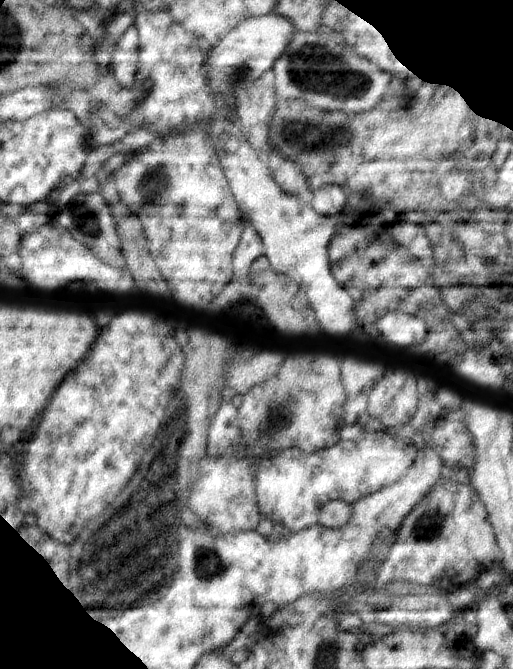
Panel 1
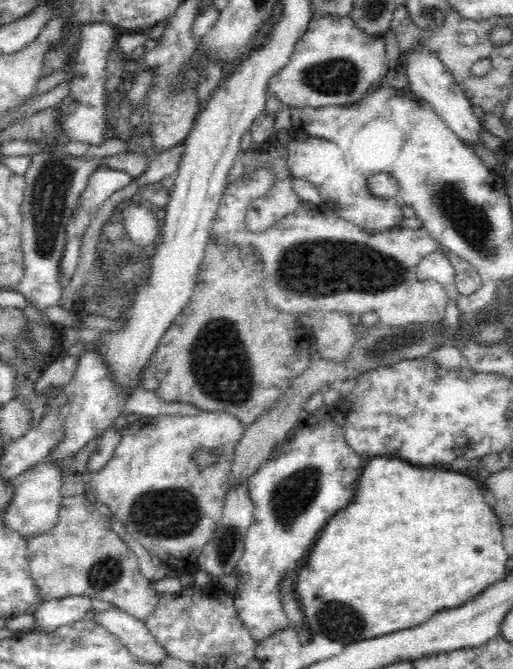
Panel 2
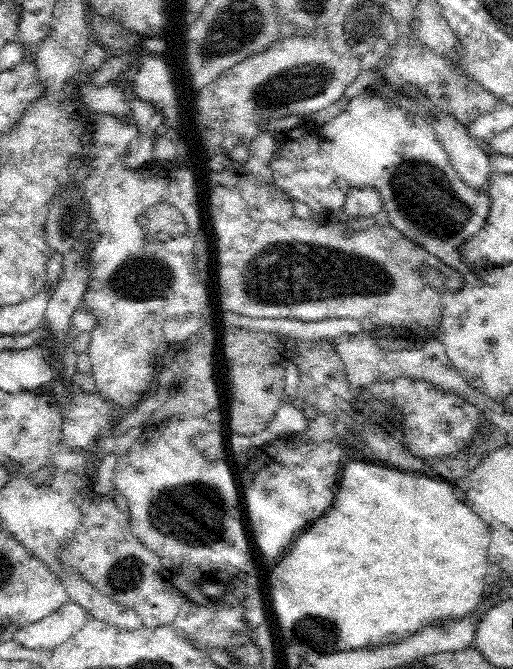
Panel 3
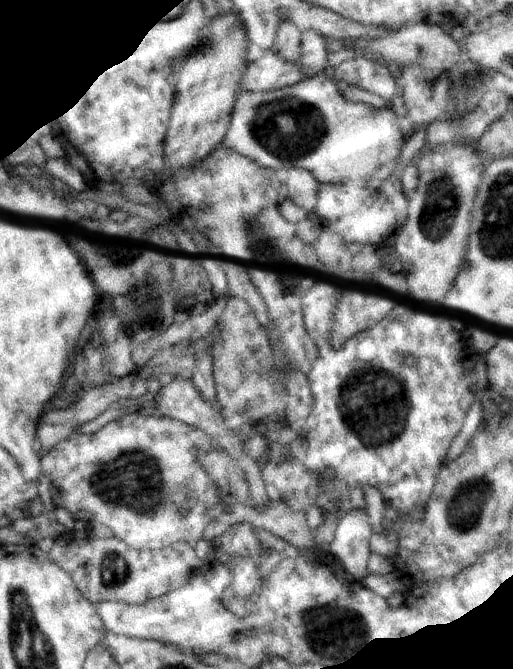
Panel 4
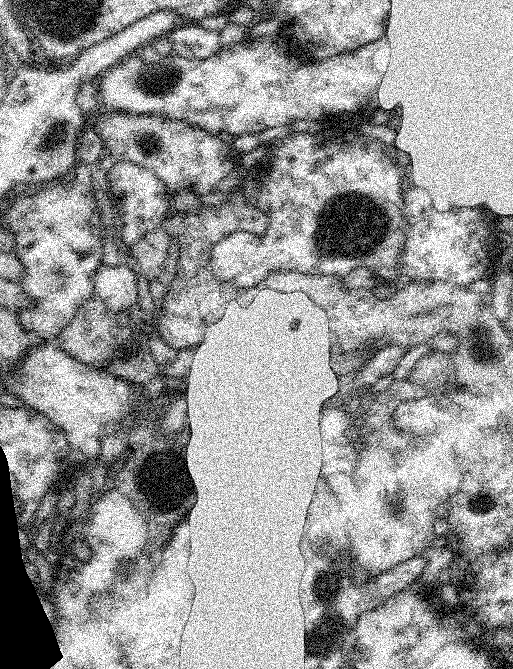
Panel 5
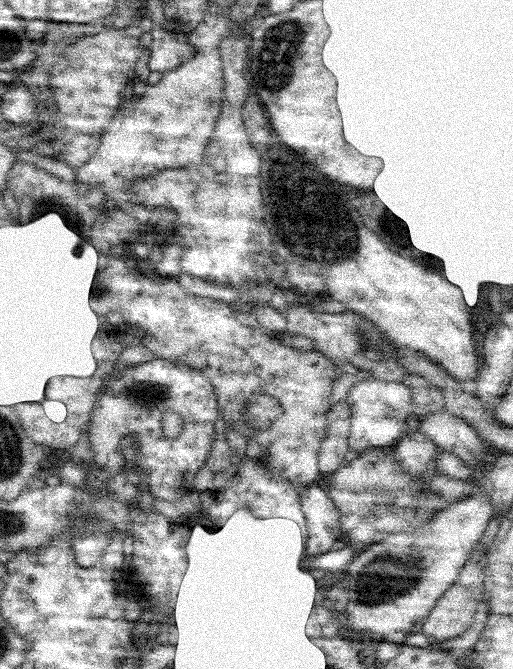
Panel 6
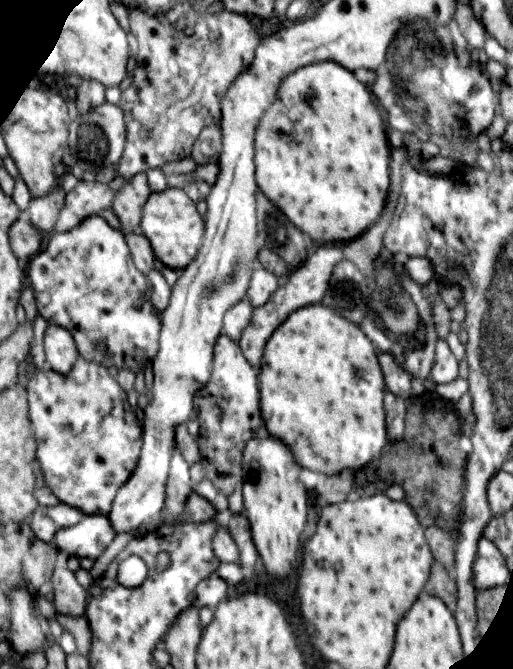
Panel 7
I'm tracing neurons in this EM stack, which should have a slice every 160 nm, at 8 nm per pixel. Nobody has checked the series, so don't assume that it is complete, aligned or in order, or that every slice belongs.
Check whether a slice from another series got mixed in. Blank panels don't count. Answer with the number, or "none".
7

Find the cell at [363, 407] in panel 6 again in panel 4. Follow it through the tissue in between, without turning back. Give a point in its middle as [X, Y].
[302, 186]

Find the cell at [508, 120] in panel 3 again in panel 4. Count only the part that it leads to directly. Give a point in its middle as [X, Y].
[312, 57]

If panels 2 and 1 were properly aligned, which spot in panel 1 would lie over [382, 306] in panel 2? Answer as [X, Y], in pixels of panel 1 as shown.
[217, 432]

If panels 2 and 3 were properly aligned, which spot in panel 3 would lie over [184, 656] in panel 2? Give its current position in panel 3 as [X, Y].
[197, 654]

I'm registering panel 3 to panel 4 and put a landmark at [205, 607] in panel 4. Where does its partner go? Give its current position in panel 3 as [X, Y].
[53, 518]

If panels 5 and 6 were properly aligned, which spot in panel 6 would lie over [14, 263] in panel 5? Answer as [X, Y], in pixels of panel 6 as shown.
[462, 488]

